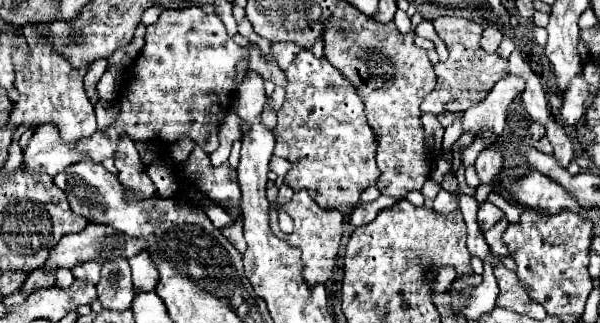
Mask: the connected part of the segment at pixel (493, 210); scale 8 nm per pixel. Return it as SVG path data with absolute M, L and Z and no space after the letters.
M483 202L479 206L479 212L477 212L477 220L479 220L479 228L485 232L487 228L493 228L501 218L503 218L503 210L497 208L495 204L491 202Z

